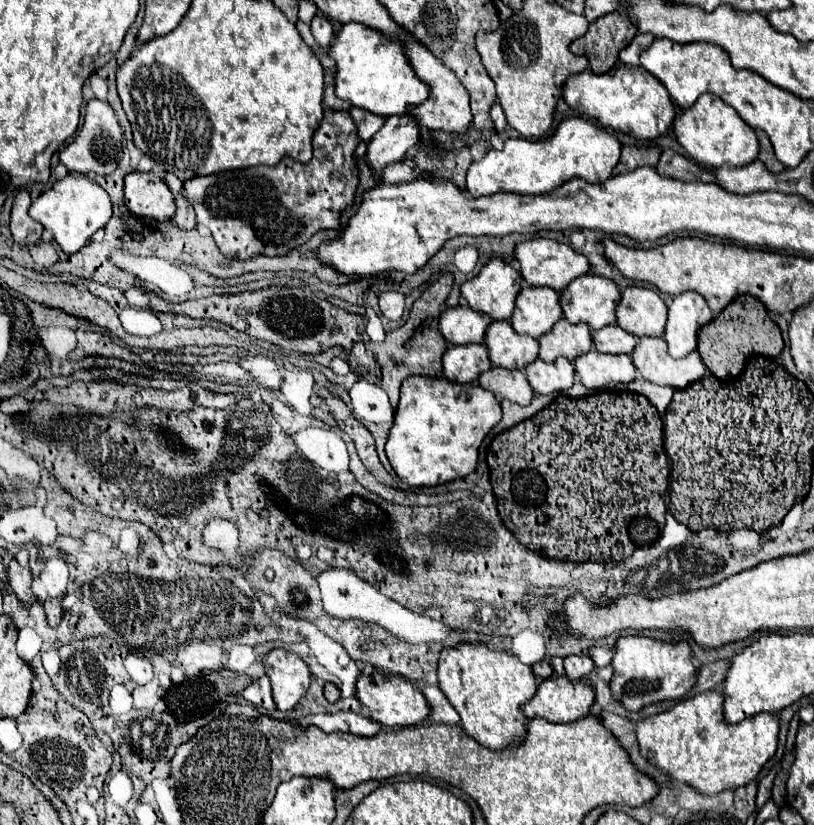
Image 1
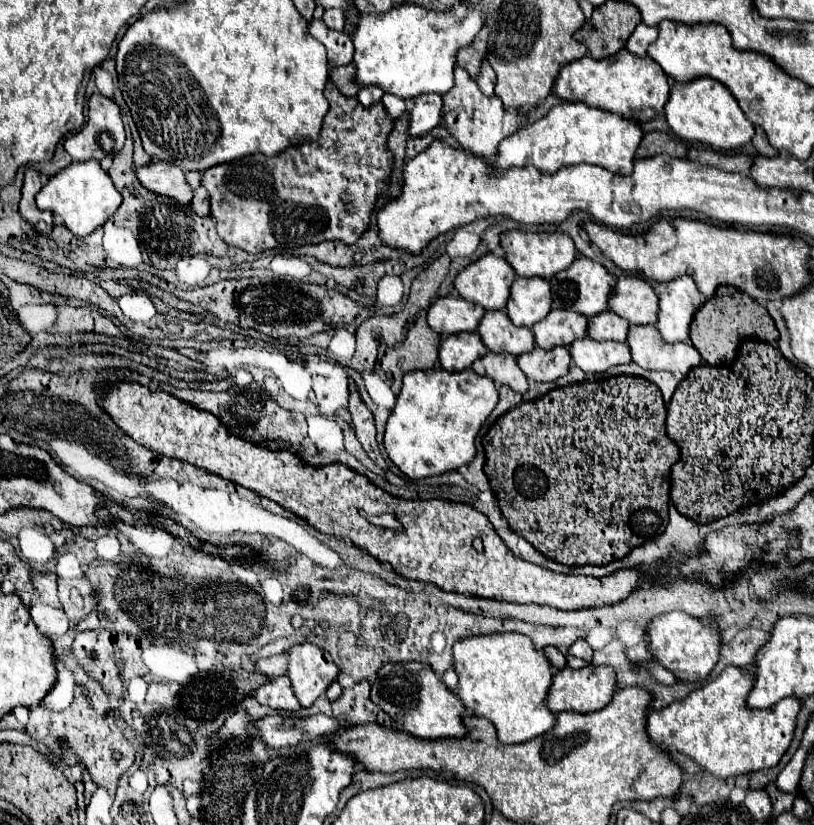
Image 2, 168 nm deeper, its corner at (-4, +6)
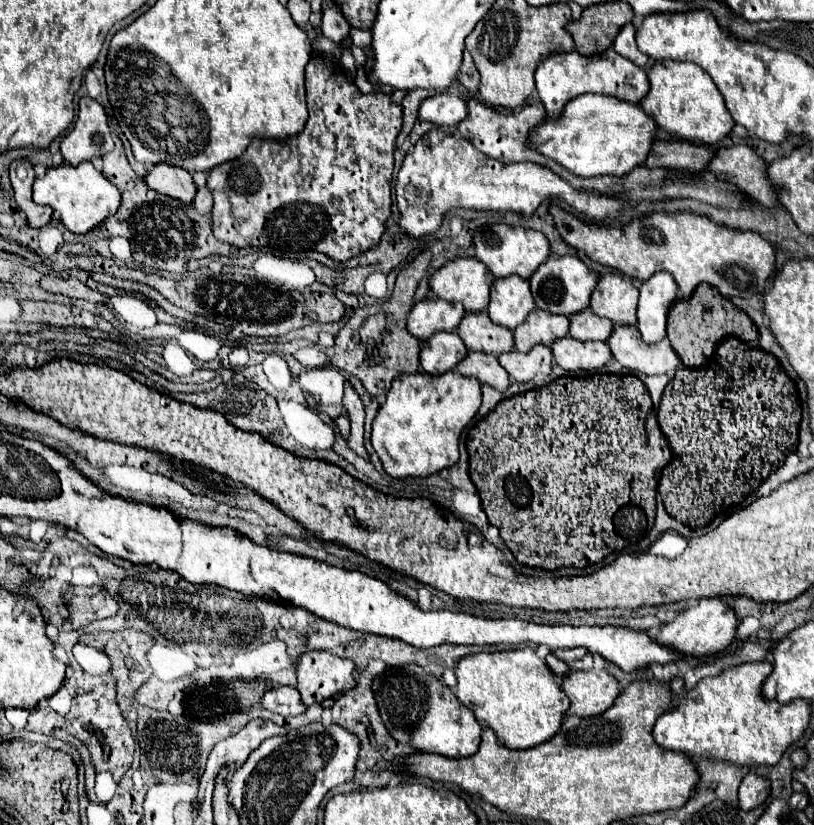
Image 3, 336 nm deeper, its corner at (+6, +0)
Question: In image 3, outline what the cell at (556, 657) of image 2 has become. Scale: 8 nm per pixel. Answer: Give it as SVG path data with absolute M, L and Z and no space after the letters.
M547 654L545 662L547 662L549 670L551 670L553 674L557 674L557 676L565 676L565 674L569 672L569 666L567 666L563 660L557 660L553 654Z

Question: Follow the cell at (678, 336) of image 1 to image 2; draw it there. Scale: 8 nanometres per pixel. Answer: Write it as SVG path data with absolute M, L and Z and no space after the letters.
M687 274L659 284L659 318L655 326L661 338L665 342L687 342L689 324L701 302L701 292Z

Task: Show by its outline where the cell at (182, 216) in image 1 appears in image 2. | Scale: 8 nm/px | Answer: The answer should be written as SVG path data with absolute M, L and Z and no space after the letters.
M199 186L199 188L195 190L191 208L193 208L193 212L199 214L199 216L209 216L209 212L211 212L211 210L209 210L209 192L207 192L203 186Z

